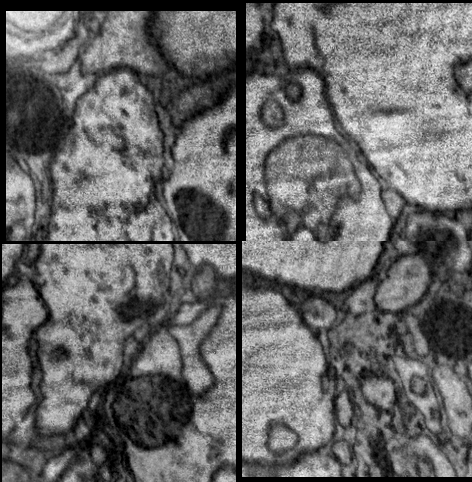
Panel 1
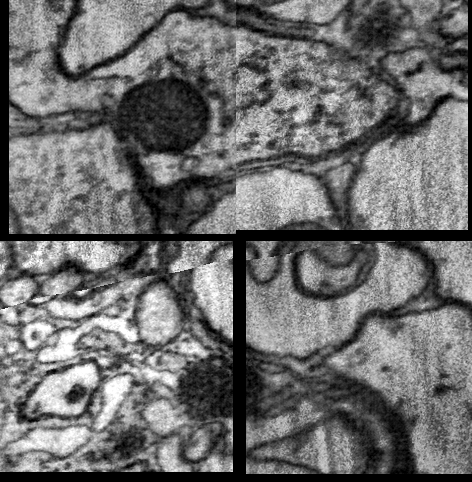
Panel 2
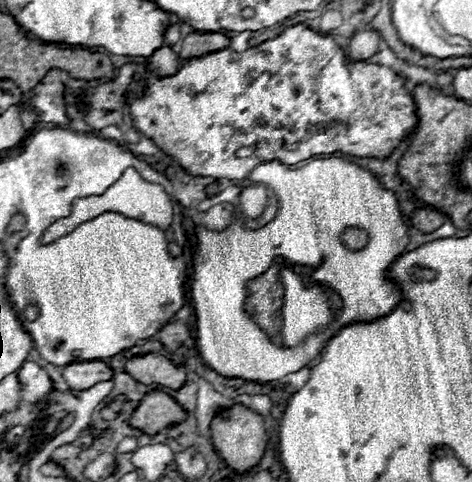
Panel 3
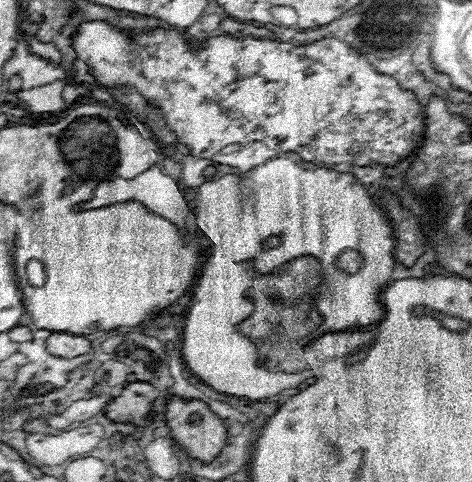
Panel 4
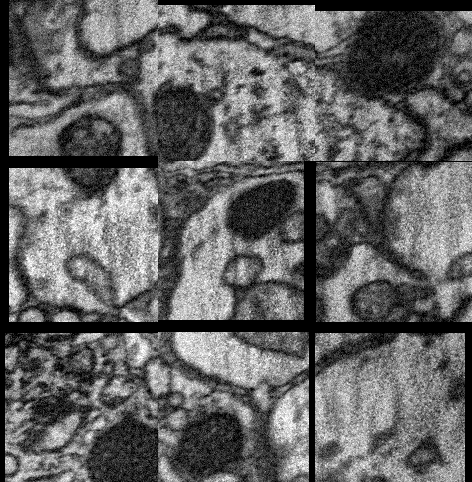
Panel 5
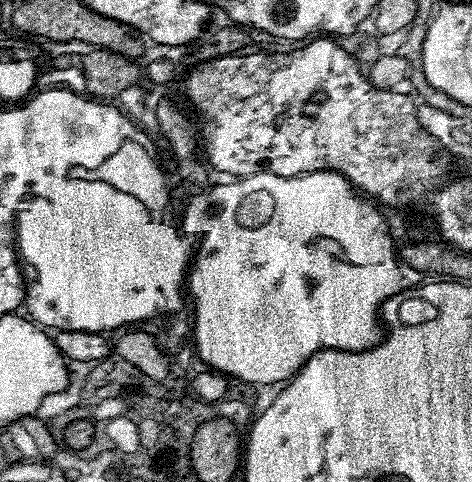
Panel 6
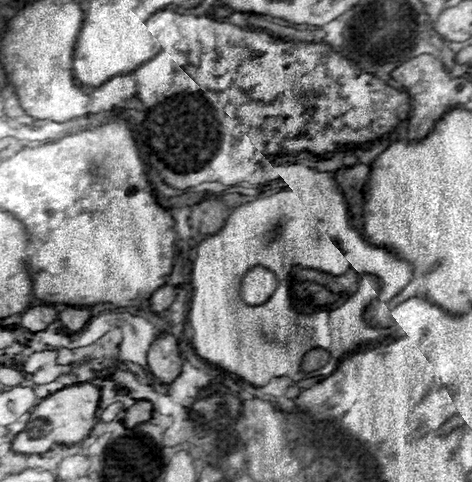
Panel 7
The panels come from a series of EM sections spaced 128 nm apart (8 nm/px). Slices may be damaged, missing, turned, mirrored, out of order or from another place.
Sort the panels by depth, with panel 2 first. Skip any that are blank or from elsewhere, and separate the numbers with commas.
2, 7, 5, 1, 4, 3, 6

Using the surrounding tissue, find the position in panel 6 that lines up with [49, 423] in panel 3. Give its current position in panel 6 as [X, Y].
[28, 381]

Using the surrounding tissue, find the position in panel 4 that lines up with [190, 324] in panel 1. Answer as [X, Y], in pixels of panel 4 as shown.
[170, 198]

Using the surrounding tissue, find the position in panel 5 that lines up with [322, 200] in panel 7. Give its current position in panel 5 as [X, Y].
[332, 213]

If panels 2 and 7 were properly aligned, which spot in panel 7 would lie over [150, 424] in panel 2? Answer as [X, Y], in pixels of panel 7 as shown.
[151, 449]

